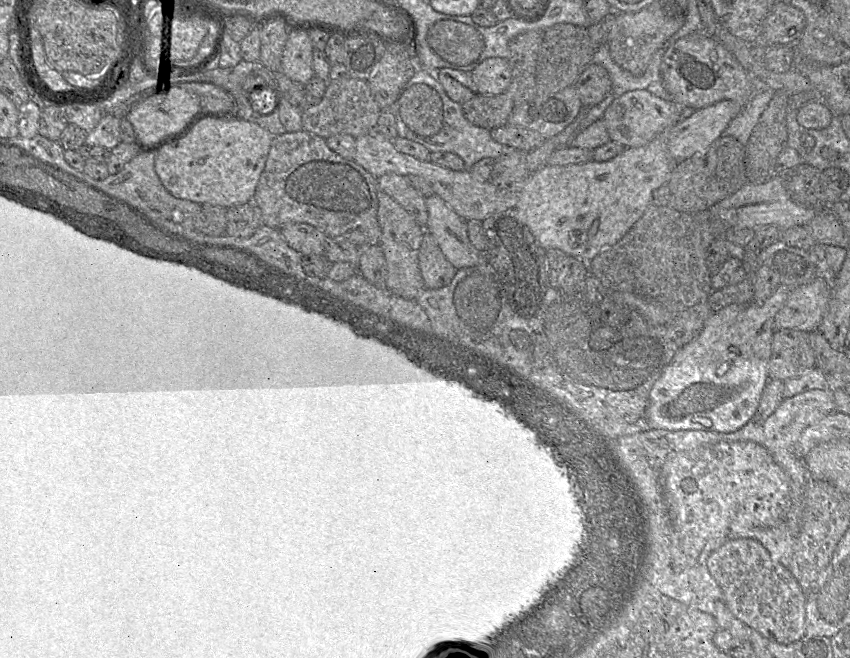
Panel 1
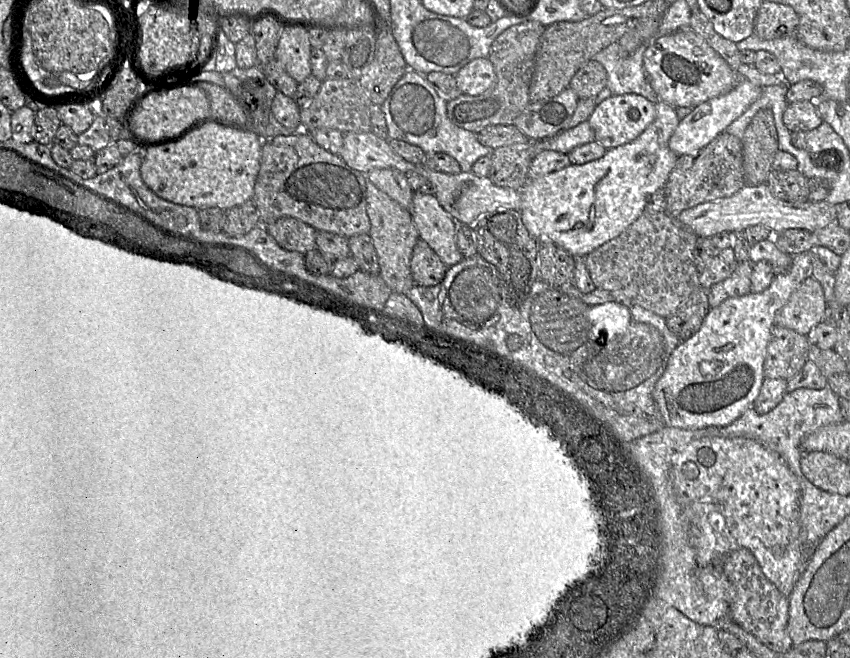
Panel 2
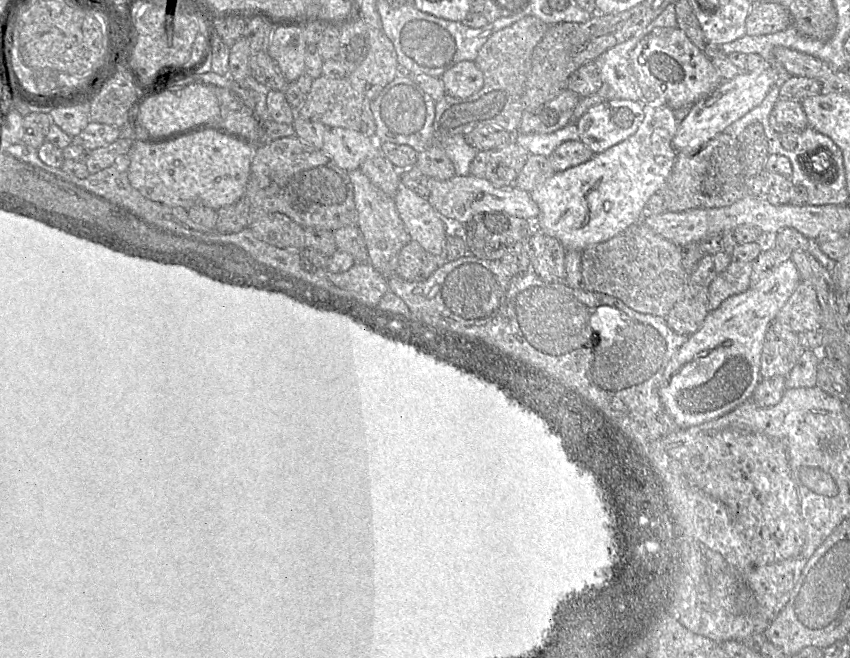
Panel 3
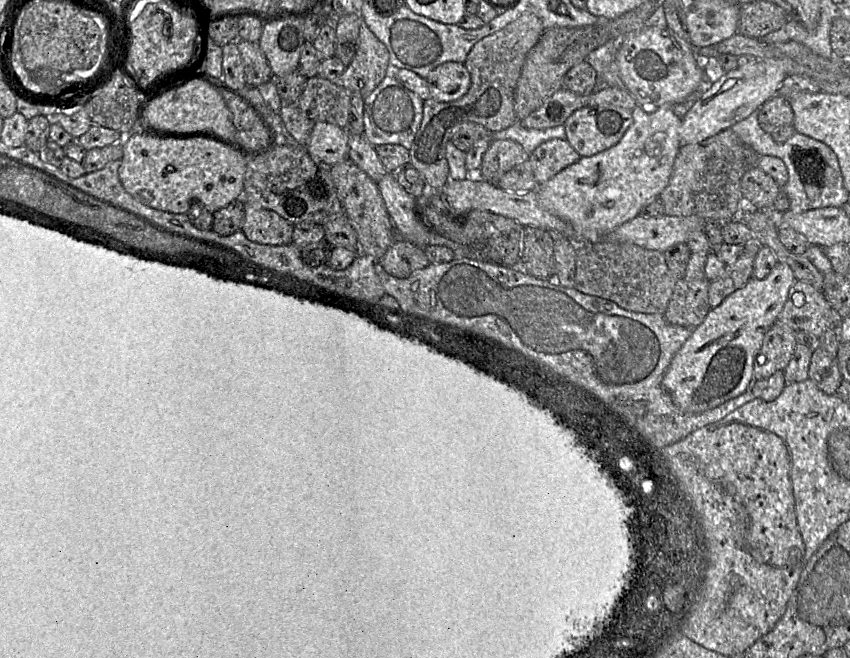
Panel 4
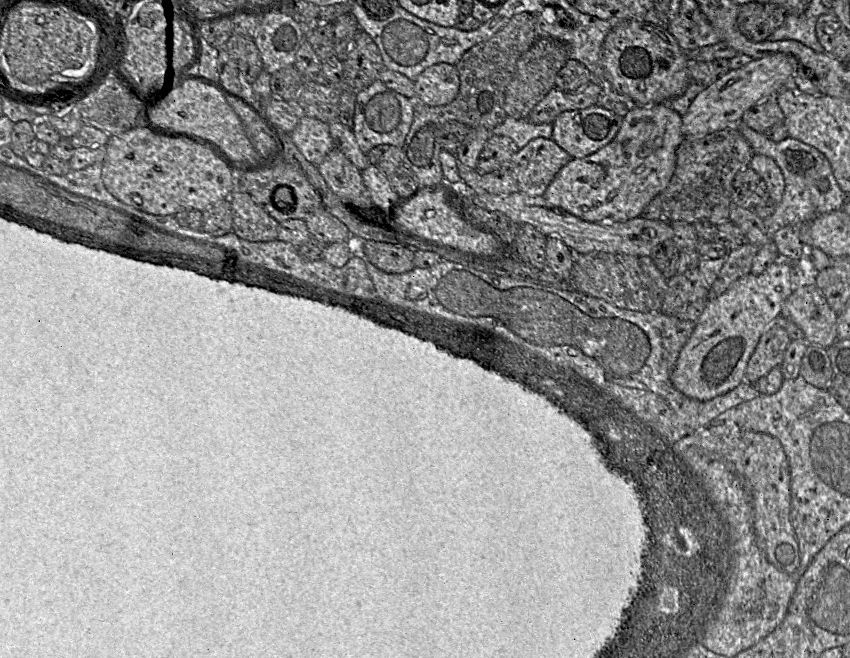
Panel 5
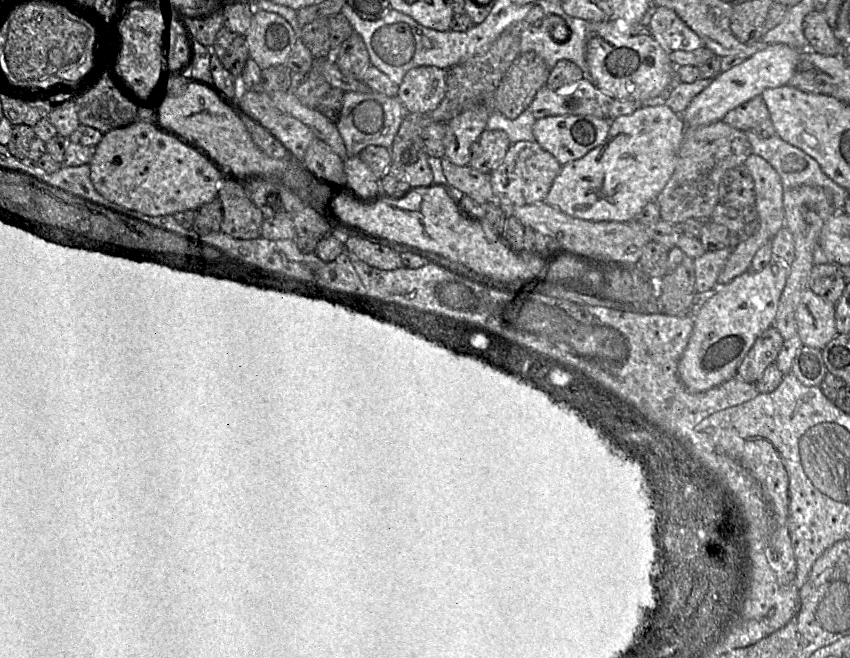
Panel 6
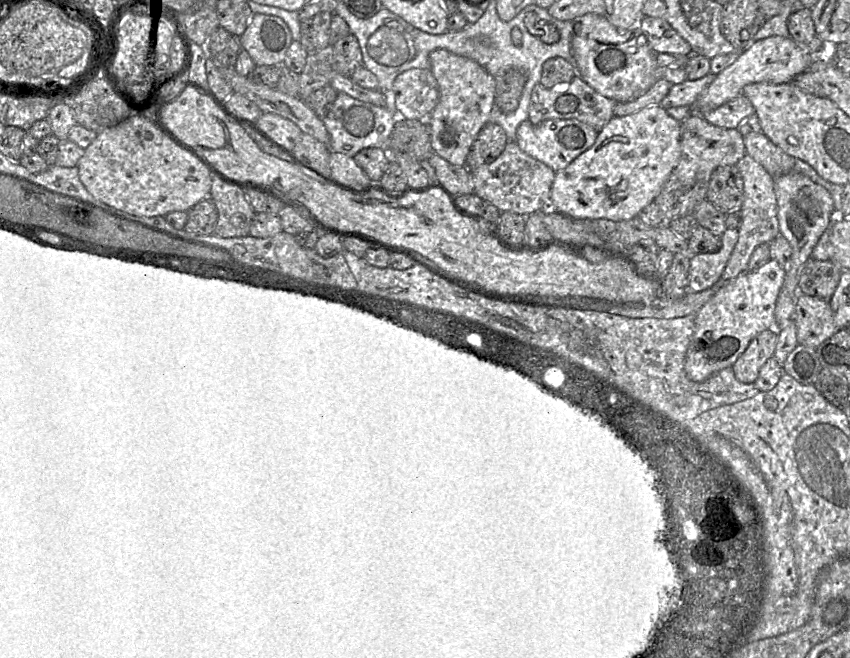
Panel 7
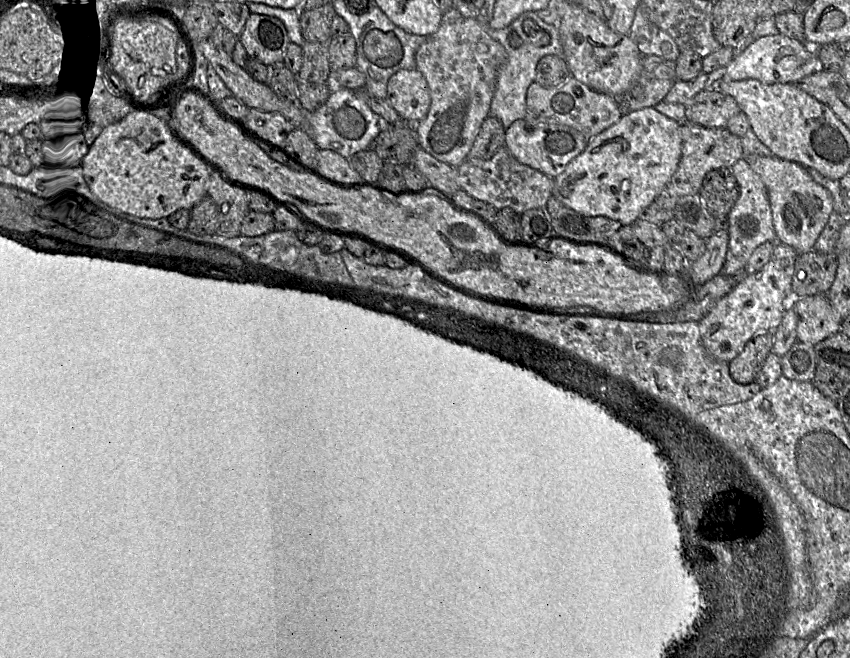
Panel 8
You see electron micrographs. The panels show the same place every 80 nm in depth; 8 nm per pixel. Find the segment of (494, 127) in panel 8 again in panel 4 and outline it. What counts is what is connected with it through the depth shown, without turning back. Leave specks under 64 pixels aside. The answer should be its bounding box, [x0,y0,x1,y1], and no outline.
[470,140,528,185]

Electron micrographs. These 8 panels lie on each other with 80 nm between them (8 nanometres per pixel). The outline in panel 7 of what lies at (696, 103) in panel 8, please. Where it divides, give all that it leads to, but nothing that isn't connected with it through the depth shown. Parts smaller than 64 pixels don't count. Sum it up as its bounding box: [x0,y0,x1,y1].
[699,94,755,129]

